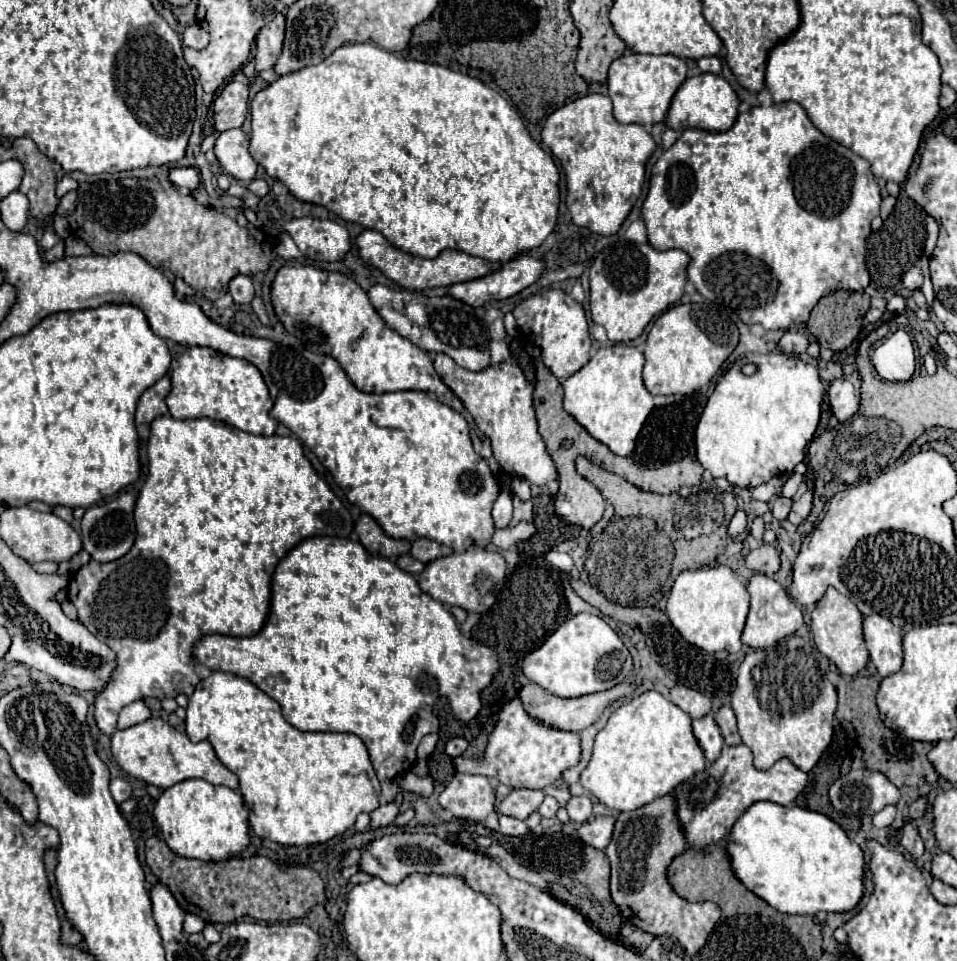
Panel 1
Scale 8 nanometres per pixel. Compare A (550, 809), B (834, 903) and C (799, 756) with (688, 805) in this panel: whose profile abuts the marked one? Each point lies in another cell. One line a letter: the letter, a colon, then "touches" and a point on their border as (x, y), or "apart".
A: apart
B: touches (749, 806)
C: touches (774, 763)

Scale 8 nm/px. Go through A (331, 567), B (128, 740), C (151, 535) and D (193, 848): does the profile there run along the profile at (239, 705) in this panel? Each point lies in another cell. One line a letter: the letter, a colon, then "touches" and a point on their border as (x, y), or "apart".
A: touches (294, 725)
B: touches (215, 755)
C: touches (195, 686)
D: touches (247, 809)

